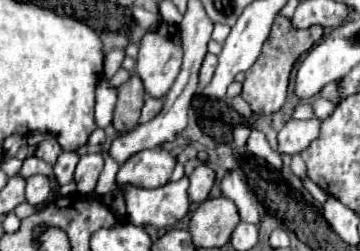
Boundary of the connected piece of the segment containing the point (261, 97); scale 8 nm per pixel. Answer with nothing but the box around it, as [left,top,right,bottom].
[241,17,313,115]

